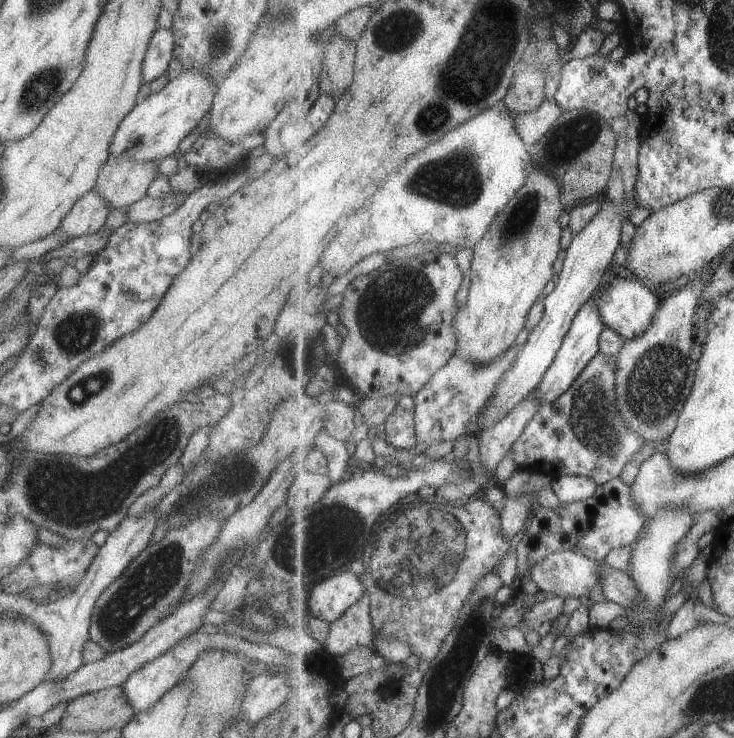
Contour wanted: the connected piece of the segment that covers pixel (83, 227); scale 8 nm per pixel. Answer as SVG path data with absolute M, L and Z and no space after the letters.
M93 188L71 206L71 210L61 219L57 230L64 239L66 238L65 242L79 236L94 234L102 229L109 210Z

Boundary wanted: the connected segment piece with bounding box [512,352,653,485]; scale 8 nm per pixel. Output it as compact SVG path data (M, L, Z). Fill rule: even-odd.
M599 352L559 400L539 408L529 421L512 446L515 468L542 472L552 478L565 475L589 476L599 485L619 478L626 470L627 464L631 464L632 456L653 440L645 440L639 432L633 432L631 428L627 428L627 424L617 412L618 389L615 388L615 382L618 379L618 372L619 354L603 356Z

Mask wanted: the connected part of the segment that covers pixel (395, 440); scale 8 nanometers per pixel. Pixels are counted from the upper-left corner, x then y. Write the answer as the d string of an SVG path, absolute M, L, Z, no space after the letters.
M405 397L399 401L397 410L389 416L382 427L385 432L385 442L393 449L406 452L419 444L419 438L415 434L416 402L413 397Z

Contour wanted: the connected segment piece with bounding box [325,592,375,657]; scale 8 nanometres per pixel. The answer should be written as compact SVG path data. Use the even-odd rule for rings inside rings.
M368 592L363 594L339 620L331 623L325 651L329 656L347 654L359 646L375 647L373 617Z

